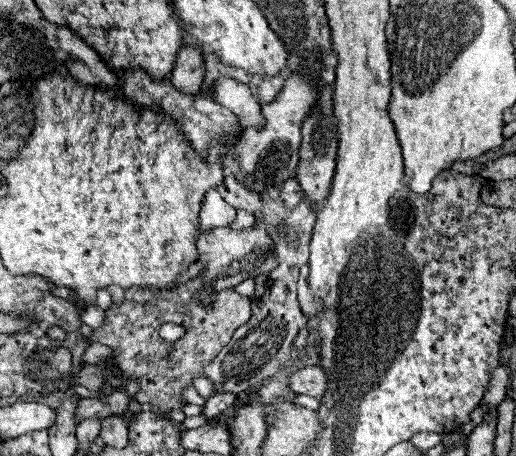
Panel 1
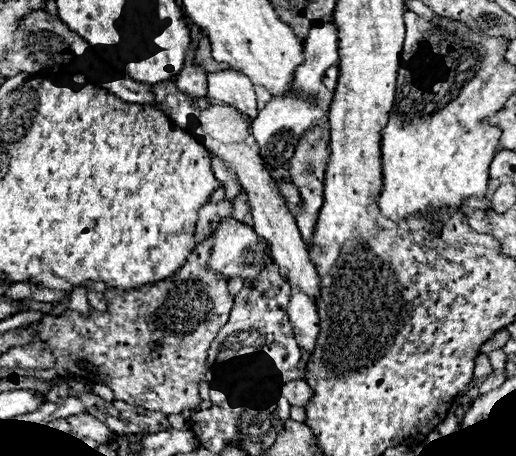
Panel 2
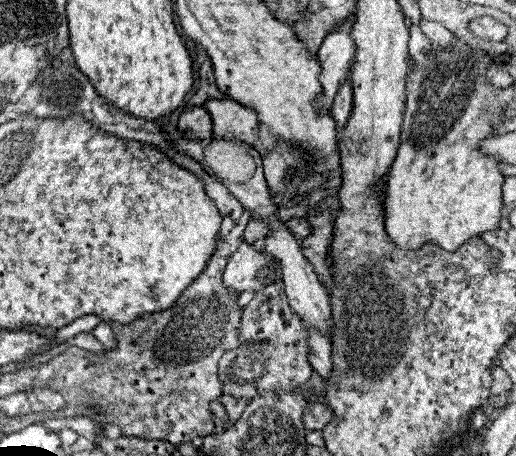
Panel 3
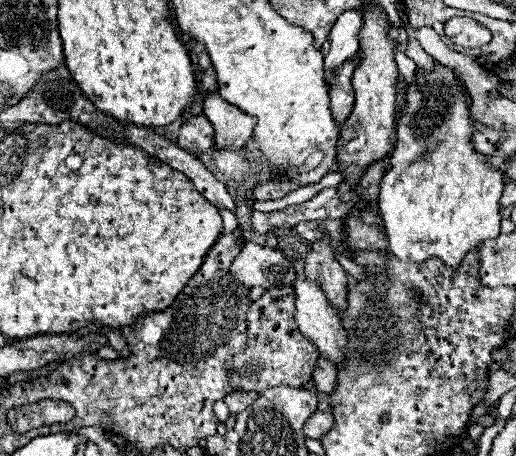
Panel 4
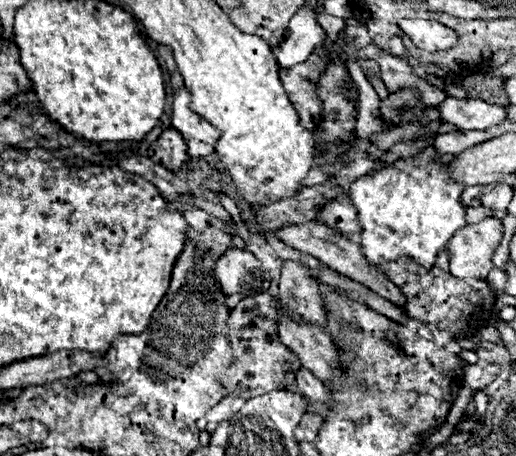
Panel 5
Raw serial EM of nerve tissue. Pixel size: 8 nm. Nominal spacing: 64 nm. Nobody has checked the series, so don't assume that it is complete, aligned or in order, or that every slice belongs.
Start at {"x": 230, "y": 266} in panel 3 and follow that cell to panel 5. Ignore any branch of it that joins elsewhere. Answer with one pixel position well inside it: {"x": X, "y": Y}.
{"x": 238, "y": 272}

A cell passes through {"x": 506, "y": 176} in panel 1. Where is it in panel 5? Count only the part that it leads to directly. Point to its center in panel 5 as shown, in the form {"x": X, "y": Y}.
{"x": 498, "y": 199}

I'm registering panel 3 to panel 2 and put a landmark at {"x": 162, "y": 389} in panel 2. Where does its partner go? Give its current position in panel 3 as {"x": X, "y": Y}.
{"x": 169, "y": 416}

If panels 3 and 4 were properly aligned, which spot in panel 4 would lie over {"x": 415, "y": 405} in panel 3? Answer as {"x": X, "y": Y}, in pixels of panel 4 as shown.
{"x": 416, "y": 409}

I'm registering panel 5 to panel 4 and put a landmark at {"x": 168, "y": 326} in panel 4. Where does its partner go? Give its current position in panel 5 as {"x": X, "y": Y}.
{"x": 143, "y": 345}

